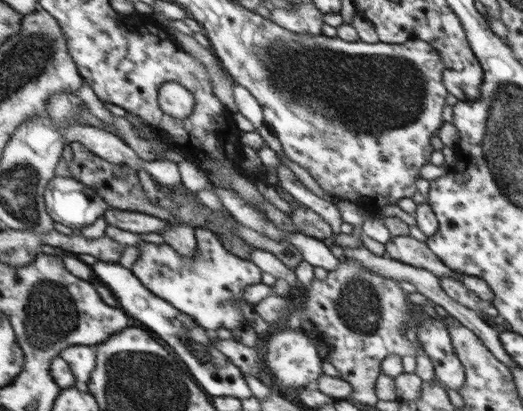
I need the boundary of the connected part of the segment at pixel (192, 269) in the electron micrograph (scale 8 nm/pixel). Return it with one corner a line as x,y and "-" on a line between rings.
202,225
194,228
197,242
197,251
194,257
185,257
177,253
172,246
167,244
154,244
141,241
137,245
141,248
141,256
133,263
131,273
135,275
143,285
154,293
157,297
168,301
181,313
186,313
193,321
203,329
214,332
219,327
225,329
235,329
240,323
242,326
249,326
249,322
245,320
245,316
239,311
239,306
235,301
244,301
242,298
242,289
248,285
255,285
262,281
262,271
257,268
250,259
242,259
227,251
223,246
223,242
217,234

